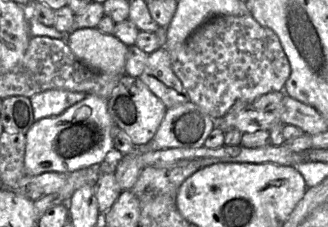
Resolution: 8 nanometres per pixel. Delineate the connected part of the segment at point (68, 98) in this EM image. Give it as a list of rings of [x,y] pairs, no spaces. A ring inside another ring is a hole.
[[[51,89],[35,94],[29,99],[33,107],[34,121],[57,116],[81,101],[86,94],[60,89]]]

